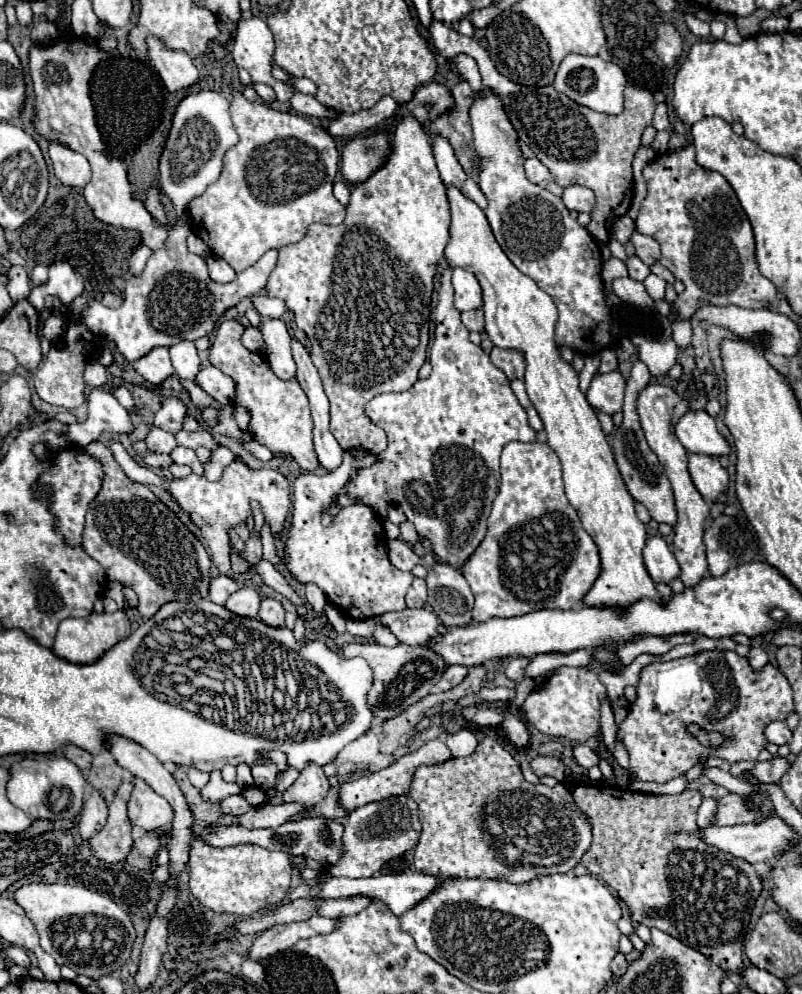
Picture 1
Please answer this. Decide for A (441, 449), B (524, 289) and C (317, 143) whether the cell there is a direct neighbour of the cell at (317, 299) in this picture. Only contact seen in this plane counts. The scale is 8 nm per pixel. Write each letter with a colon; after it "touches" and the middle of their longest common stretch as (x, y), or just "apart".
A: touches (375, 423)
B: touches (450, 222)
C: touches (315, 223)

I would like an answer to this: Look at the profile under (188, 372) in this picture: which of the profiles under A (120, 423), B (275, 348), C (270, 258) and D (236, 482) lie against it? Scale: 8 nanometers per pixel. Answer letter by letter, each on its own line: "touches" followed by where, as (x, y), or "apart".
A: apart
B: apart
C: touches (182, 339)
D: apart

